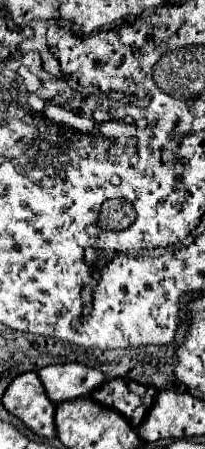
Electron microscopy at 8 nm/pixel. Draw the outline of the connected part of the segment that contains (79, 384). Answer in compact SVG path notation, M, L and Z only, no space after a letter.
M81 363L49 365L39 371L41 383L53 403L71 401L91 393L105 381L105 375Z

